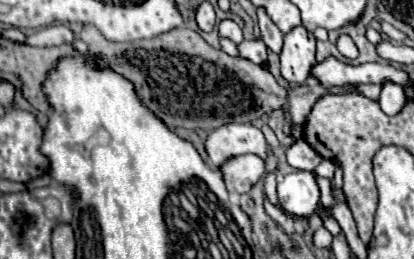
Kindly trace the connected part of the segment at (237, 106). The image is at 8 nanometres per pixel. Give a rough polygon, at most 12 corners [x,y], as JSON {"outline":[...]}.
{"outline":[[184,26],[90,52],[170,128],[214,130],[274,110],[306,124],[322,96]]}

